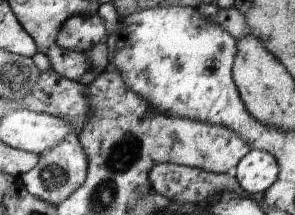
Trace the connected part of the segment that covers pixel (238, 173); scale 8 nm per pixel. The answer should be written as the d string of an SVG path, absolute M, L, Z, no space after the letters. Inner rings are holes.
M251 150L233 173L244 192L250 196L262 195L279 179L279 162L271 153Z

